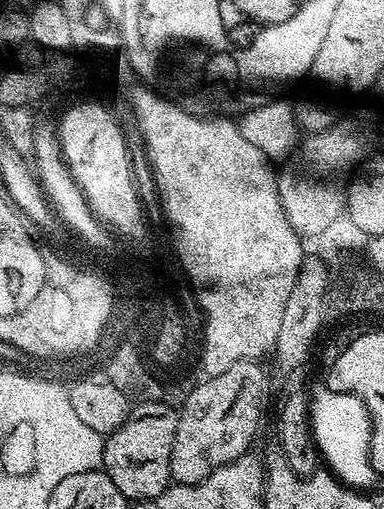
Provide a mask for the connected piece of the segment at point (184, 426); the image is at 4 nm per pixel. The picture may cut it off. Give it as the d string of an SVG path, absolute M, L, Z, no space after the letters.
M262 363L231 364L227 372L206 377L179 406L175 444L171 448L171 479L178 486L194 486L211 472L250 453L257 425L261 422L261 393L265 390Z

